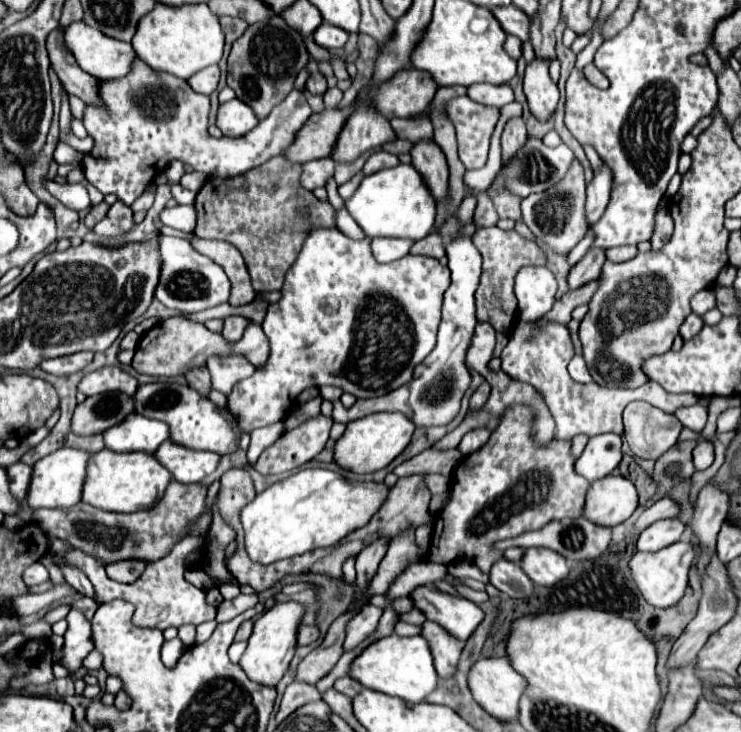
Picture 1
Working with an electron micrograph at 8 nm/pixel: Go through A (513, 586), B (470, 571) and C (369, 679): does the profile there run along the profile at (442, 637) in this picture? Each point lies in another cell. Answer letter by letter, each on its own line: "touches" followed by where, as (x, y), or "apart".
A: apart
B: apart
C: touches (432, 655)

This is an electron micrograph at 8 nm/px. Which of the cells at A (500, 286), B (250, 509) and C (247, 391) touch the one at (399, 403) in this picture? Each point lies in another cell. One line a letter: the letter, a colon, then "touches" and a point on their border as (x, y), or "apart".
A: touches (479, 276)
B: apart
C: touches (428, 353)

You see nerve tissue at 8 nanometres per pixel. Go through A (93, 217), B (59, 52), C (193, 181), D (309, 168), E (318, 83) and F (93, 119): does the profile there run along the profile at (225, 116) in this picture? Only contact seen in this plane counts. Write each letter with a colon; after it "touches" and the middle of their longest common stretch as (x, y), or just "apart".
A: apart
B: apart
C: apart
D: apart
E: apart
F: touches (244, 135)

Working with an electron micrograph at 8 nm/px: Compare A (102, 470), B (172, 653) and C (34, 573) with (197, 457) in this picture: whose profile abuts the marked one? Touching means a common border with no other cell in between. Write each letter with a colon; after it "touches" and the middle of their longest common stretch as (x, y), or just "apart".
A: touches (163, 465)
B: apart
C: apart

